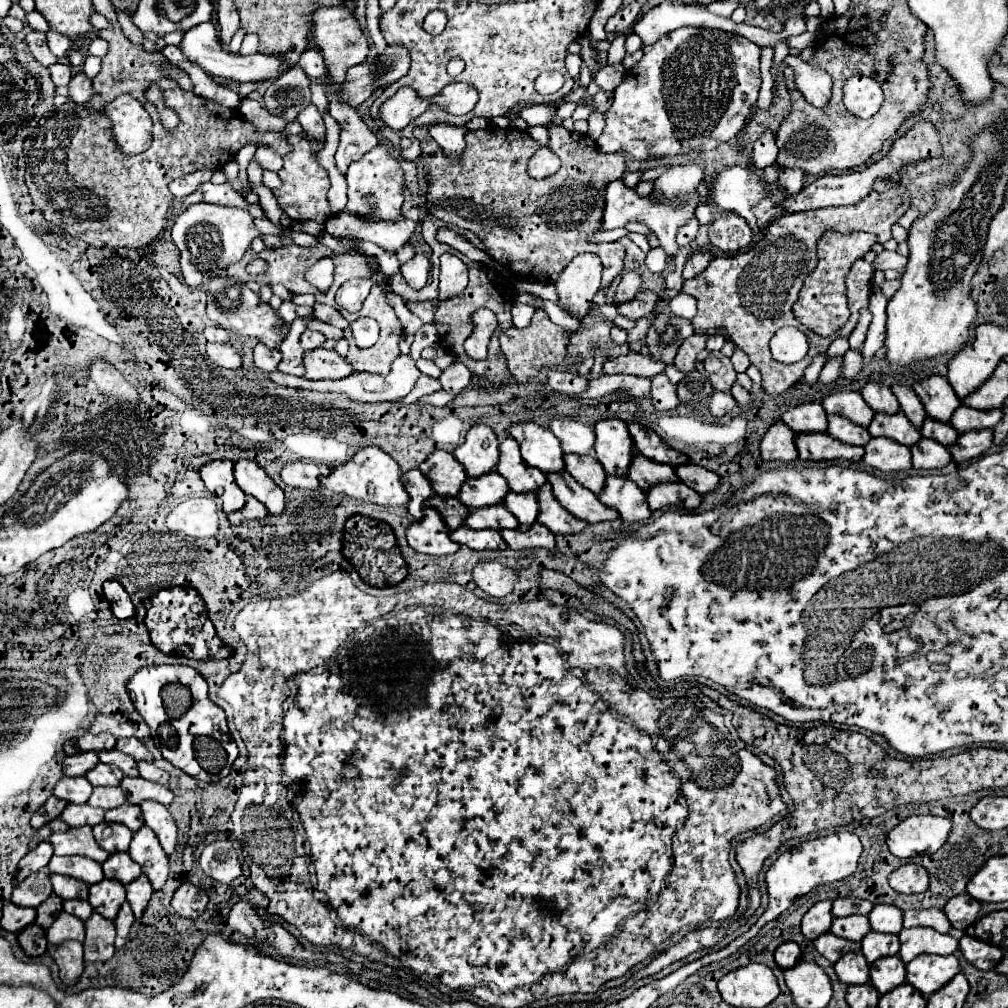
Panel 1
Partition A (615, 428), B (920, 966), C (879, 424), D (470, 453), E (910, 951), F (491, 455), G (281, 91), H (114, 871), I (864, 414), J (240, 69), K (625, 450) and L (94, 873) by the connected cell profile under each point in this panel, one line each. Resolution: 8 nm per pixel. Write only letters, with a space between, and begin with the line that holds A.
A K
B
C
D F
E
G
H
I
J
L

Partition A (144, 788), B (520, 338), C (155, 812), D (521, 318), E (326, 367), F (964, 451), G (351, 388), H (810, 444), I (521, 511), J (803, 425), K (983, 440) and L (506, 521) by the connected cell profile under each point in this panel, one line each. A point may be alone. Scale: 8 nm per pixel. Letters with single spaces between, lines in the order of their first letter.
A
B
C
D
E
F K
G
H
I
J
L

